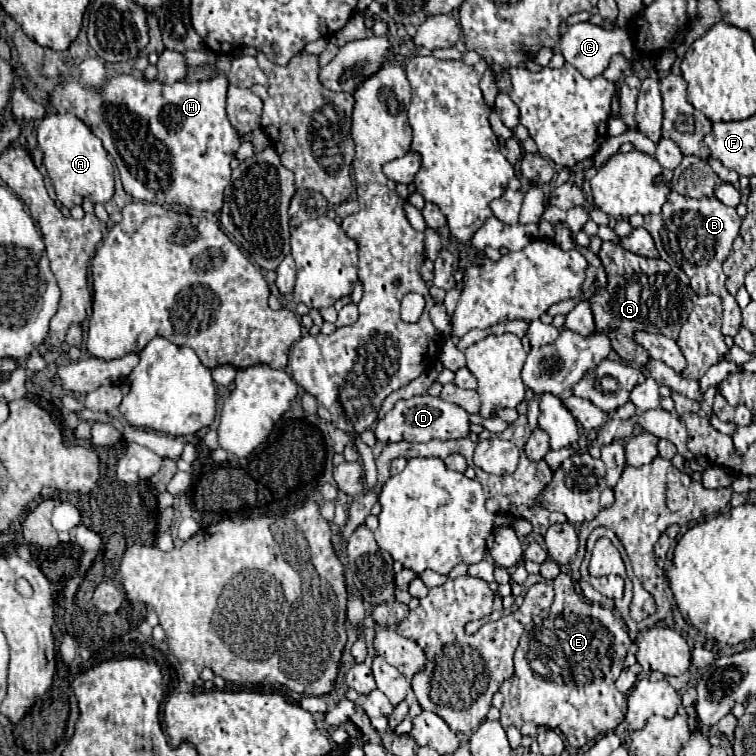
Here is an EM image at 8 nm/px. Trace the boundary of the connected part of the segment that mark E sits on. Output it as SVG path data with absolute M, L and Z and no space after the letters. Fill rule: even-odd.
M559 573L553 581L550 581L555 589L555 601L549 609L547 615L533 619L533 627L529 631L523 631L517 653L515 653L515 675L511 681L503 681L501 693L505 697L505 703L501 707L501 725L507 729L509 725L521 727L521 723L531 721L535 725L545 725L551 729L561 729L565 735L567 743L573 749L581 749L589 741L593 741L597 735L605 735L619 727L619 723L625 717L625 695L615 689L615 679L611 675L611 659L599 659L599 649L601 649L601 639L607 635L607 627L597 619L597 613L591 613L593 603L585 601L581 595L575 591L575 583L569 575ZM589 665L591 671L595 673L595 679L603 681L589 681Z

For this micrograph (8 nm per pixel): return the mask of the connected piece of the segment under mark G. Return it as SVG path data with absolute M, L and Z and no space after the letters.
M603 241L599 259L605 267L607 285L597 285L589 303L595 317L595 331L611 339L613 351L633 367L645 367L649 353L635 341L637 331L661 333L669 339L679 337L679 329L691 311L691 287L683 269L671 267L663 259L647 259L635 255L621 245Z

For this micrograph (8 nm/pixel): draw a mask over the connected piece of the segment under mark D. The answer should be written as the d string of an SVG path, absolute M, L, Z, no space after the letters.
M417 395L407 401L399 399L395 407L375 423L373 433L375 433L375 439L381 441L383 445L399 443L399 441L427 443L431 439L461 439L469 435L469 419L459 405L447 403L431 395Z

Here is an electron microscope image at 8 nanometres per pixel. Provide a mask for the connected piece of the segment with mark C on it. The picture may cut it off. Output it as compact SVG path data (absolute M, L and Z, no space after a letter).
M577 23L567 27L559 41L559 51L583 77L593 79L607 69L611 55L621 53L625 39L627 31L621 27L607 31L591 23Z

